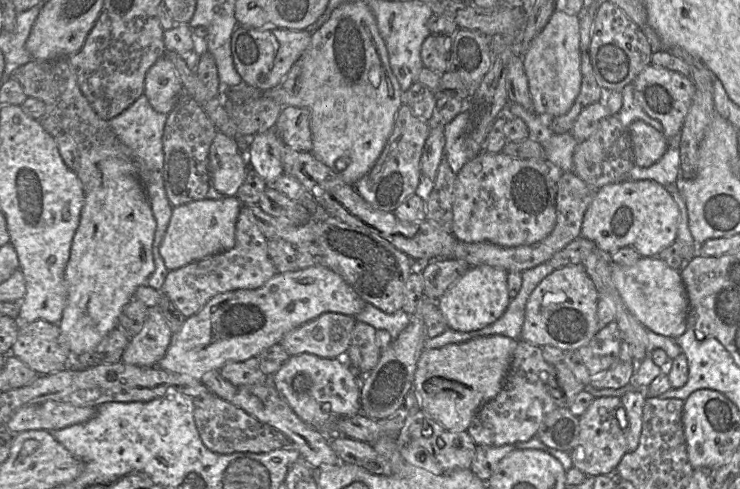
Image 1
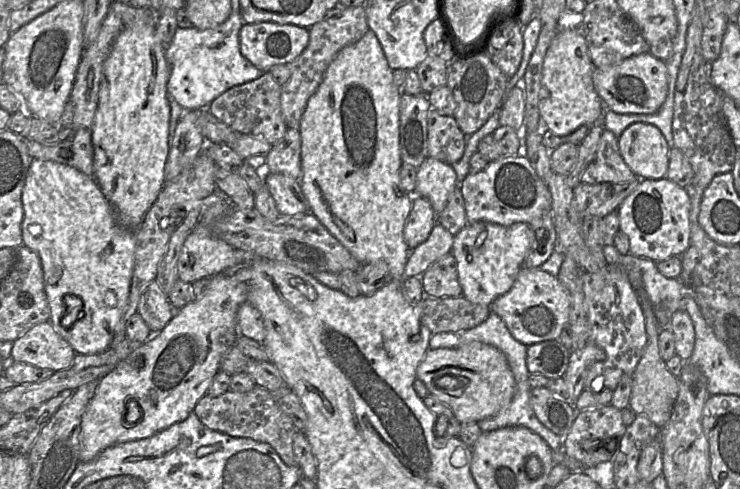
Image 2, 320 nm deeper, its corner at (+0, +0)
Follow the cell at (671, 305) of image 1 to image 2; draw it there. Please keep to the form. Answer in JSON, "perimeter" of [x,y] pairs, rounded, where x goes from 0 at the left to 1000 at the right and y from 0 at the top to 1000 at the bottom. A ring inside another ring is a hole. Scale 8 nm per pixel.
{"perimeter":[[[655,452],[632,456],[614,483],[609,513],[618,534],[624,605],[638,620],[662,626],[670,609],[685,599],[719,507],[722,481],[716,460],[709,454],[688,462]],[[634,515],[638,519],[636,534],[631,528]]]}

